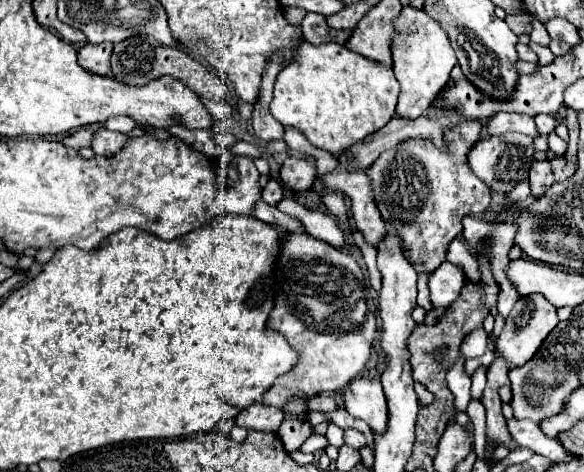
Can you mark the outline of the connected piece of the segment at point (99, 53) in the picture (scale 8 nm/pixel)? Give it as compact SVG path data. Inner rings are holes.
M101 43L101 45L83 45L79 49L79 65L95 75L109 75L111 67L109 67L109 59L113 53L113 45L111 43Z

